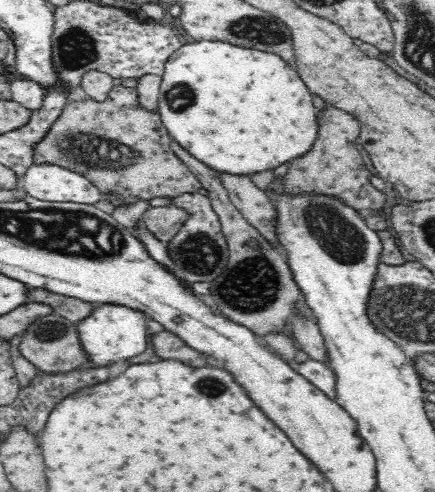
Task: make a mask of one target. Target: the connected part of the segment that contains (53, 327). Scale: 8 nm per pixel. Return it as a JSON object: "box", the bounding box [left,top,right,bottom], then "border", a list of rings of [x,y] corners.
{"box":[19,315,91,375],"border":[[[47,315],[37,319],[33,325],[29,325],[29,329],[25,331],[25,335],[19,339],[19,349],[21,353],[31,359],[39,371],[55,375],[55,373],[71,373],[77,369],[83,369],[91,363],[91,353],[87,353],[81,335],[79,335],[79,325],[73,321],[65,321],[59,315]]]}

